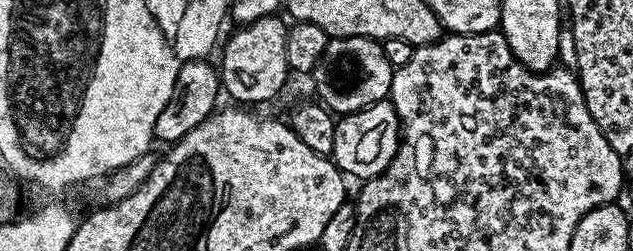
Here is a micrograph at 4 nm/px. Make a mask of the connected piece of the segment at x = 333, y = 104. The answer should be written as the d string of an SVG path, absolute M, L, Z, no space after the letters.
M364 36L330 38L324 48L324 56L316 64L312 75L317 101L331 114L345 116L360 112L378 101L390 97L390 85L395 67L388 64L381 41Z

